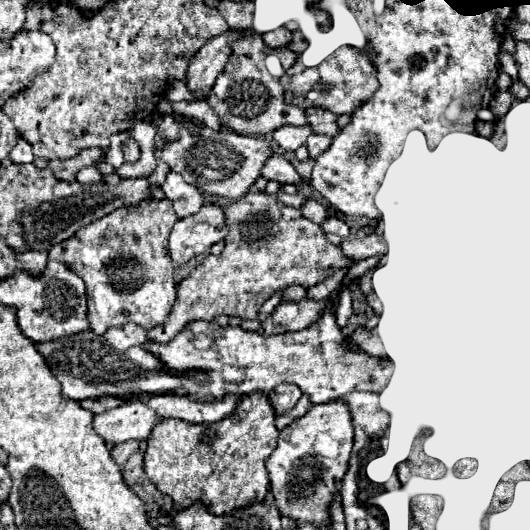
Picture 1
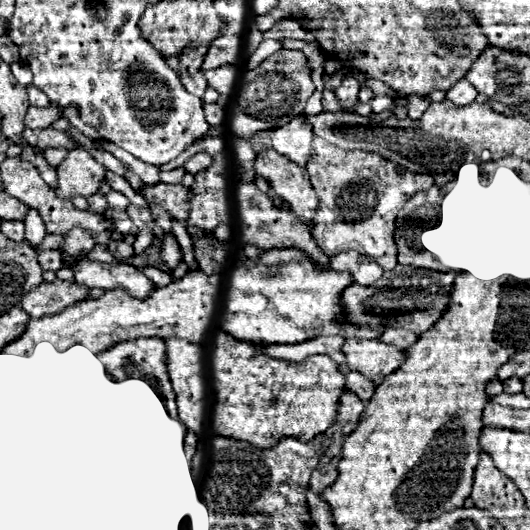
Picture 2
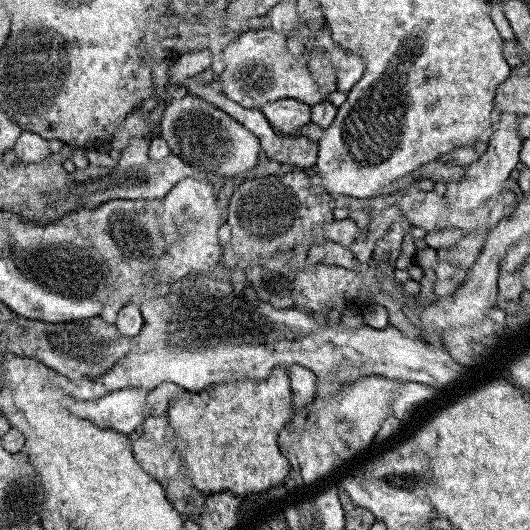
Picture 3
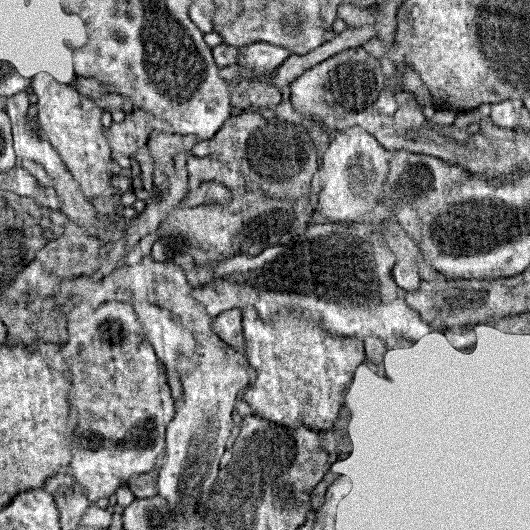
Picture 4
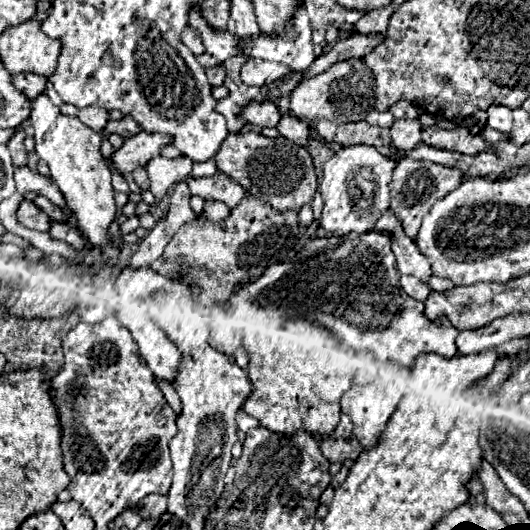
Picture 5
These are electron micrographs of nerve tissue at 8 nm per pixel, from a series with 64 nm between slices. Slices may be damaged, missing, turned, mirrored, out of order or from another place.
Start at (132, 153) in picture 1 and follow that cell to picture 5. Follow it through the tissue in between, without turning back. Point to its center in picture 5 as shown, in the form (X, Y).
(406, 133)

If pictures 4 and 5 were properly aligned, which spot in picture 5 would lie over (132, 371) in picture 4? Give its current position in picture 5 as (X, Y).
(132, 392)

